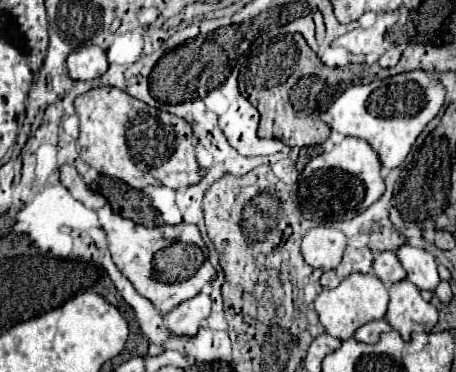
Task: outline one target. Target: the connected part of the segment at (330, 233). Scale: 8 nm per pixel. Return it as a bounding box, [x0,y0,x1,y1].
[302,225,348,269]

